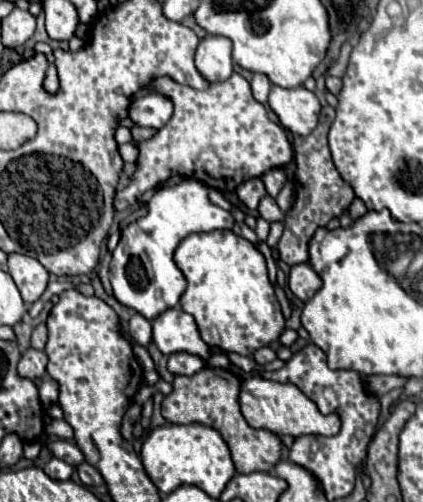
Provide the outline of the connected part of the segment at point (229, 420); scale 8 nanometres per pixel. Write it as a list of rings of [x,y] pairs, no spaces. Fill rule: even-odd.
[[[205,367],[191,377],[175,375],[173,391],[165,395],[161,403],[161,413],[169,423],[179,425],[201,423],[219,431],[219,435],[223,437],[223,441],[231,451],[237,473],[271,471],[275,463],[281,459],[281,441],[277,435],[265,429],[253,429],[247,425],[237,405],[237,393],[239,393],[239,379],[231,371]]]

